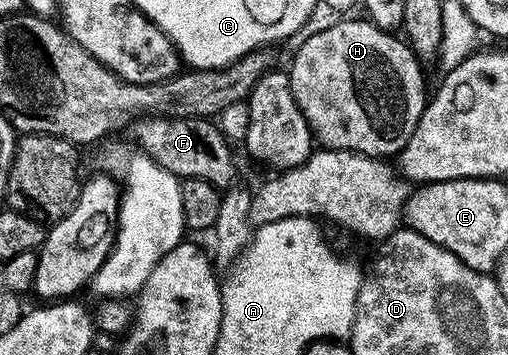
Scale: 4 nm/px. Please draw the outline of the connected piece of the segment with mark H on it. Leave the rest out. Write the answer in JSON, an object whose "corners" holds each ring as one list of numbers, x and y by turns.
{"corners":[[342,17,339,23,334,23,331,27,326,27,323,31,318,31,315,35,310,35,298,47,298,52,294,55,294,60,288,66,288,74,290,77,290,88,294,94,296,105,302,111,302,116,306,118,315,140,318,139,323,148,333,149,336,151,354,151,357,155,369,155,371,157,394,157,405,147,406,143,412,137,412,133,416,129,416,125,420,121,420,117,424,113,428,102,428,94,426,95,426,79,422,76,423,66,415,55,409,43,397,39,397,34,382,31,374,23,366,17,361,19,346,19,350,17]]}

